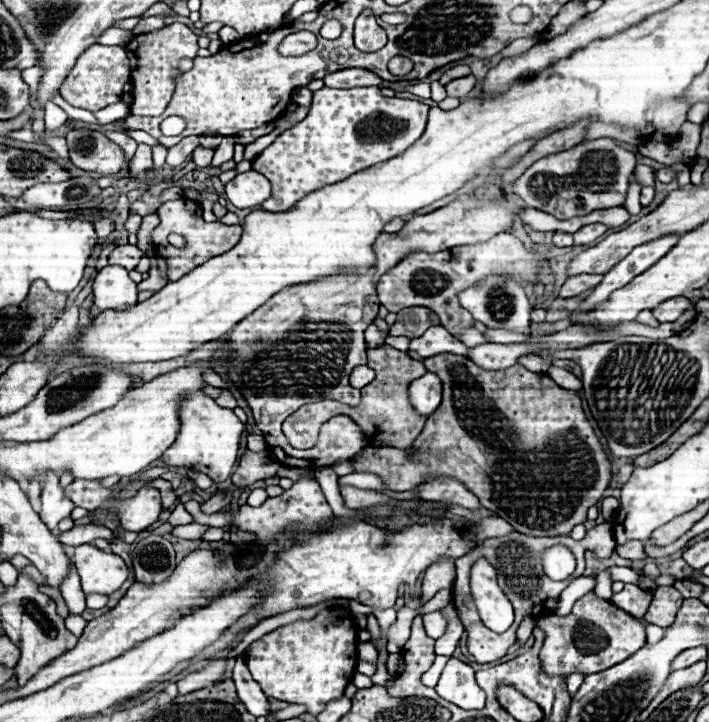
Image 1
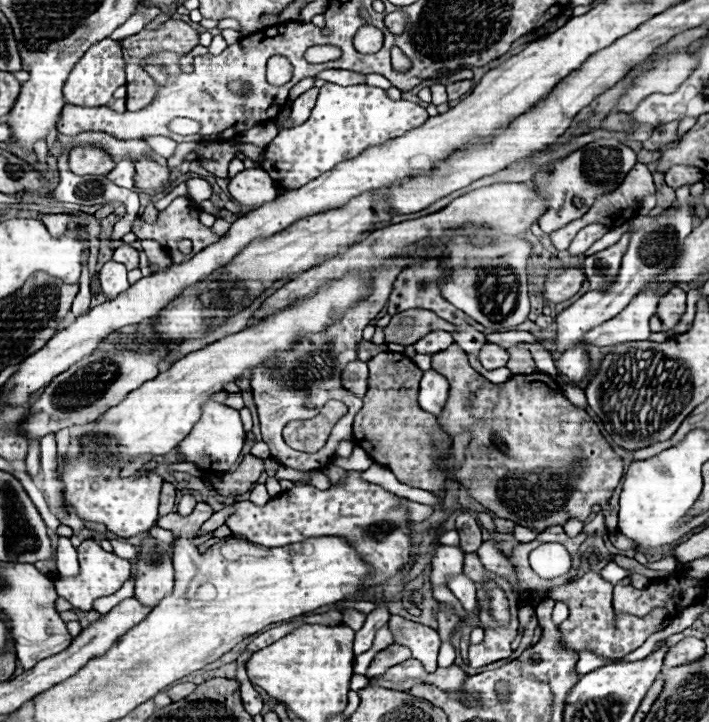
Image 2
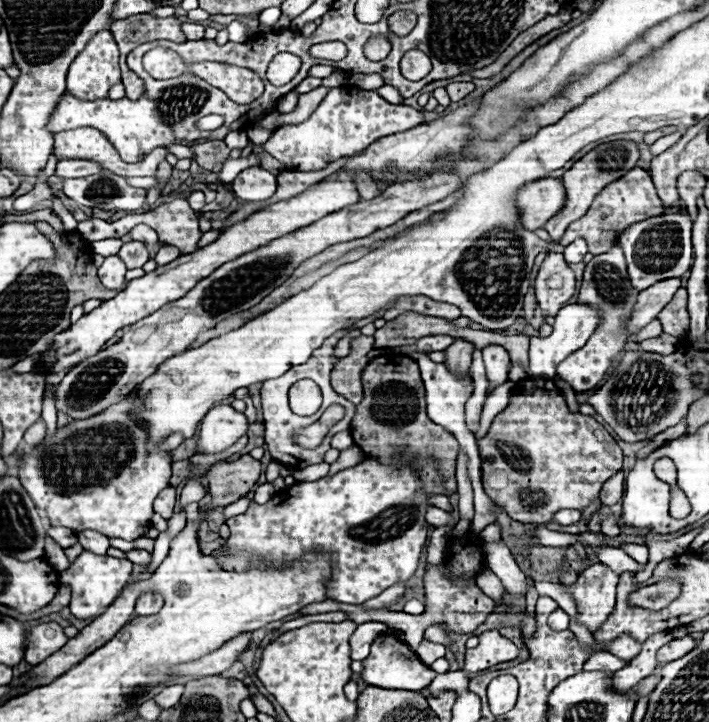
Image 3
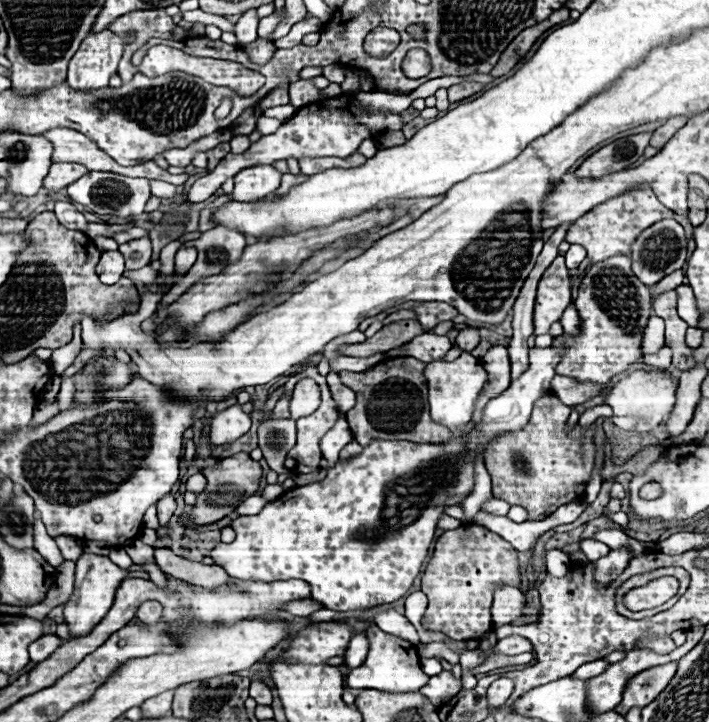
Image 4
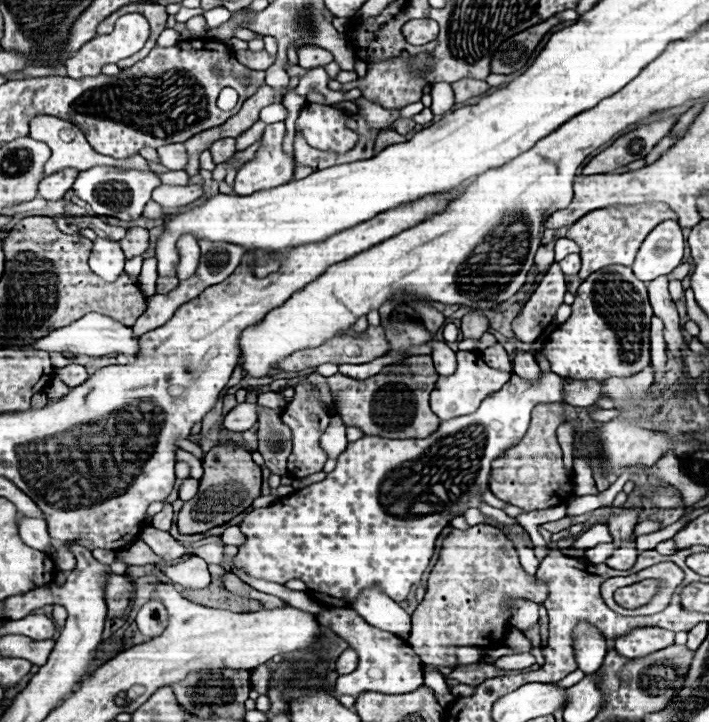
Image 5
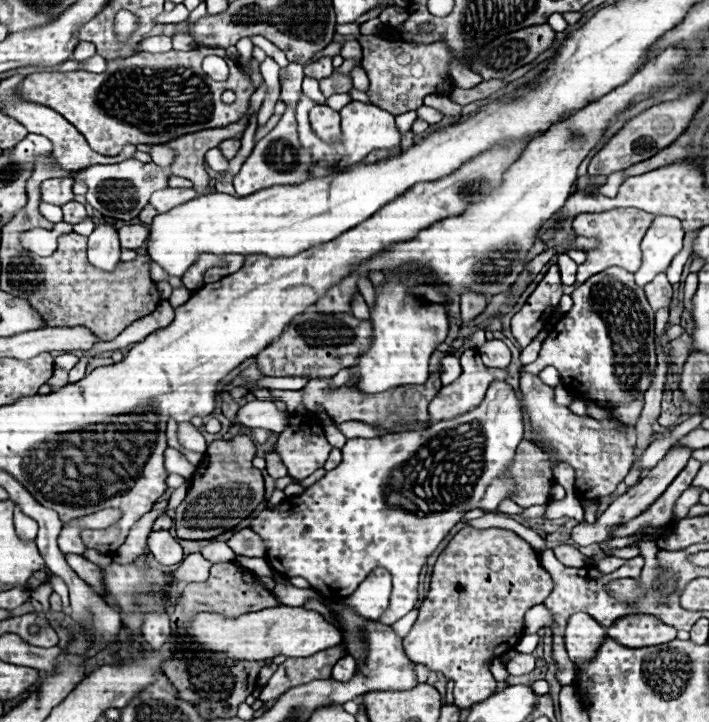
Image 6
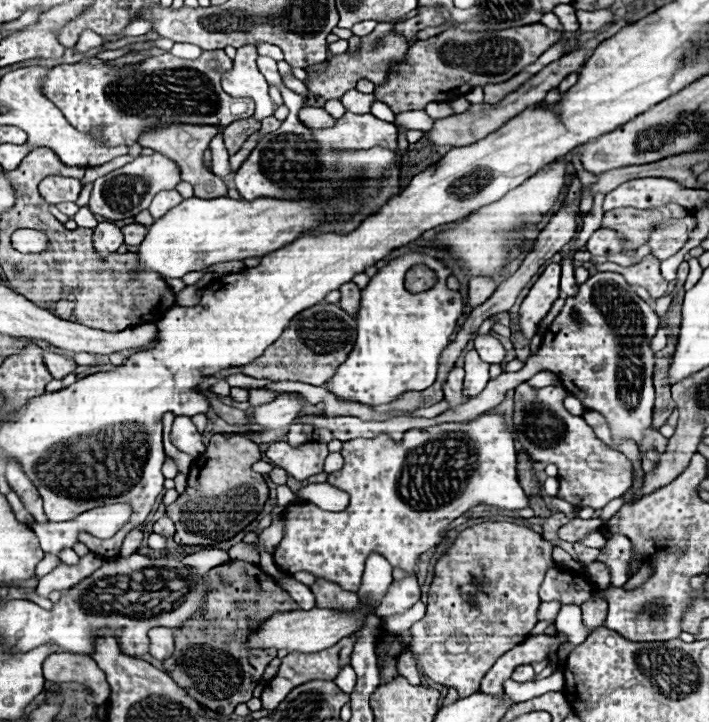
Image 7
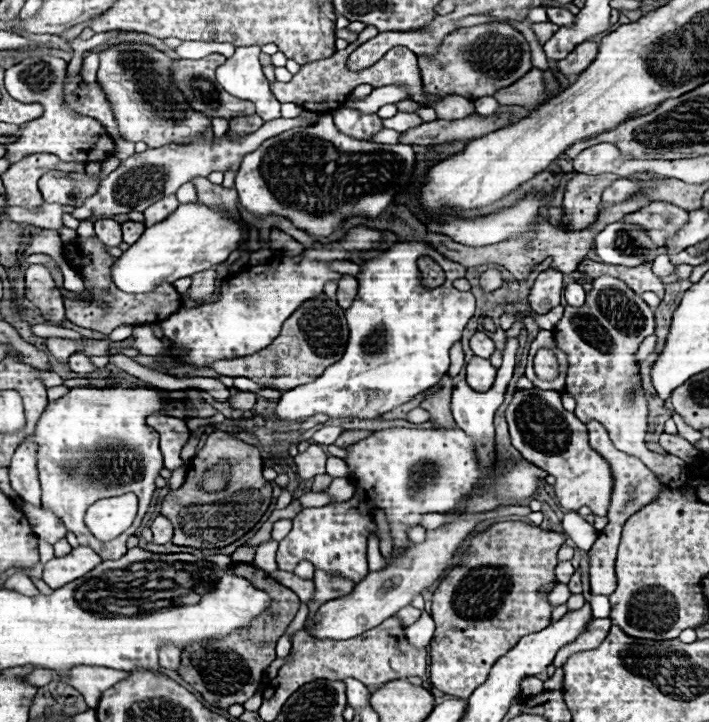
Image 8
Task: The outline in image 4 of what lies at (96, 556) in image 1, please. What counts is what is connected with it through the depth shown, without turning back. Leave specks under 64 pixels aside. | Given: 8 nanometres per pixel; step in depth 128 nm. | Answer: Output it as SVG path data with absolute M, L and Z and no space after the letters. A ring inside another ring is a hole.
M82 554L78 558L74 592L72 592L70 600L64 604L64 616L66 616L68 628L70 628L70 638L86 636L86 632L90 632L90 628L94 628L94 624L98 624L98 620L102 620L102 616L106 616L106 612L110 610L110 606L114 602L114 594L120 588L122 580L126 580L126 576L128 576L128 570L110 562L108 556Z

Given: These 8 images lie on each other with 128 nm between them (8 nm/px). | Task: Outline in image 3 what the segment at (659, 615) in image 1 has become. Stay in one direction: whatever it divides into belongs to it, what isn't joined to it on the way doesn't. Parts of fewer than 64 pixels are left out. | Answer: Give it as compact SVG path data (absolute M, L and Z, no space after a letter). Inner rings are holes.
M592 564L586 568L578 580L566 590L576 602L576 620L586 626L592 634L598 632L602 622L610 616L616 603L618 576L604 564ZM622 634L622 636L614 638L614 640L606 646L608 652L612 652L614 656L618 656L618 658L622 658L622 660L634 658L640 648L642 648L642 644L640 644L638 640L634 640L630 634Z

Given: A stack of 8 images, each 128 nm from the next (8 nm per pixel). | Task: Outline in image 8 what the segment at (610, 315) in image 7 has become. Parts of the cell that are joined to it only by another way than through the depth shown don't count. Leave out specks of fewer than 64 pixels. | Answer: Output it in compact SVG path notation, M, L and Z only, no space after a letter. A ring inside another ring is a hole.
M600 276L592 280L592 290L586 292L586 302L580 308L566 306L562 320L552 332L556 346L568 356L566 392L578 402L574 414L582 422L598 420L604 424L612 444L626 454L638 456L666 486L682 486L686 482L686 464L678 456L650 452L644 442L648 428L648 402L642 390L636 352L642 340L654 334L654 312L650 306L622 280Z

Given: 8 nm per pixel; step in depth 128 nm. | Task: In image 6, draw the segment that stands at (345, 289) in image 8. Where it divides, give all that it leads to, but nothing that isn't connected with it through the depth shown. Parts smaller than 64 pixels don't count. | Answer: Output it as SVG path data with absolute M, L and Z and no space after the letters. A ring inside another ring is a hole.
M356 296L356 298L354 298L352 314L354 314L358 320L368 320L368 318L370 318L370 308L368 308L366 302L362 300L362 296Z

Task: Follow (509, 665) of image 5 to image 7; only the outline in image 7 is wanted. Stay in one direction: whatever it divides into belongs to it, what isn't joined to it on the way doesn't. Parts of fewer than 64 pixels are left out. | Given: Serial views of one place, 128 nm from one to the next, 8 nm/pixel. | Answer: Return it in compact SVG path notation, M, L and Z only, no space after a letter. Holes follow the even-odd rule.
M522 664L522 668L516 668L512 674L512 680L516 682L530 682L534 680L534 670L530 664Z

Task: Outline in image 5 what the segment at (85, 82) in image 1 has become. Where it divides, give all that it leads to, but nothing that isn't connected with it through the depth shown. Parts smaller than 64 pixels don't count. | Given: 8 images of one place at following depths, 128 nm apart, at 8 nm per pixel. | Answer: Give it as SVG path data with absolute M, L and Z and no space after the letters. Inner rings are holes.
M126 14L122 18L116 20L114 32L106 34L106 36L96 36L90 42L86 42L78 52L74 52L74 56L70 56L64 66L68 70L68 76L74 80L80 78L88 78L88 76L100 76L102 74L102 66L106 64L116 64L118 60L132 56L134 52L138 52L138 48L142 48L142 44L148 40L148 22L144 20L144 16L140 14Z

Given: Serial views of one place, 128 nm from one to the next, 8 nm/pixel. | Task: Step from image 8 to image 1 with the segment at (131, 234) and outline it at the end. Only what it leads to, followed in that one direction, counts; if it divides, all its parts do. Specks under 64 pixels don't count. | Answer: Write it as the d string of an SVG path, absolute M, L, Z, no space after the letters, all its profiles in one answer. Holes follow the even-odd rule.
M132 244L116 246L116 250L108 256L108 264L118 264L118 266L124 266L126 270L134 270L142 256L144 252L138 250L138 246L132 246Z

